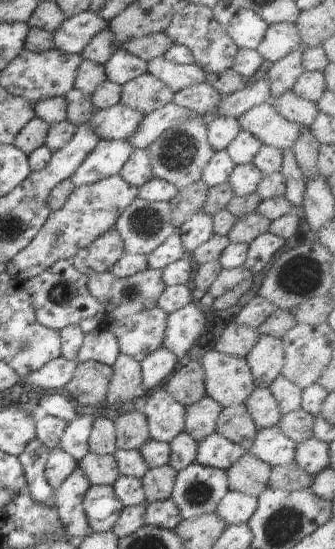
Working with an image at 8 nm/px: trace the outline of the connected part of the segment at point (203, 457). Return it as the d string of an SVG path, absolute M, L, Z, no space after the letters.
M214 432L198 442L196 463L228 471L236 461L240 461L246 449L228 441L224 435Z

